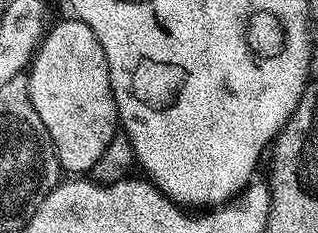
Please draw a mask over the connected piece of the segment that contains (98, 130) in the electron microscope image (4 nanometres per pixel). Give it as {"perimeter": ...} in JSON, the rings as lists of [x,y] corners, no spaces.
{"perimeter":[[[71,20],[60,22],[43,35],[38,49],[30,62],[30,73],[27,75],[28,95],[42,116],[42,124],[46,124],[46,132],[50,132],[50,140],[56,149],[61,171],[72,176],[87,175],[98,164],[98,156],[106,152],[110,140],[118,133],[118,115],[116,101],[112,95],[112,85],[108,75],[108,61],[104,55],[102,44],[98,44],[98,36],[84,22]]]}

